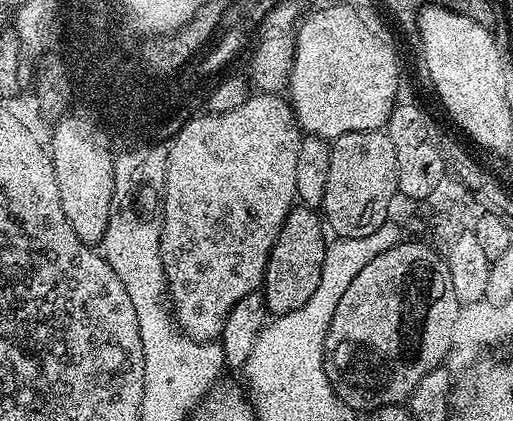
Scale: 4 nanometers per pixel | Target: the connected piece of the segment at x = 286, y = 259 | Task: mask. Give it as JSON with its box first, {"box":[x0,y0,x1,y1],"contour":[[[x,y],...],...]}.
{"box":[268,204,326,314],"contour":[[[292,204],[286,210],[282,230],[278,234],[278,242],[272,251],[272,261],[268,267],[268,307],[273,313],[287,314],[290,310],[298,310],[306,306],[310,294],[318,286],[318,278],[322,278],[322,258],[326,258],[326,224],[319,211]]]}

